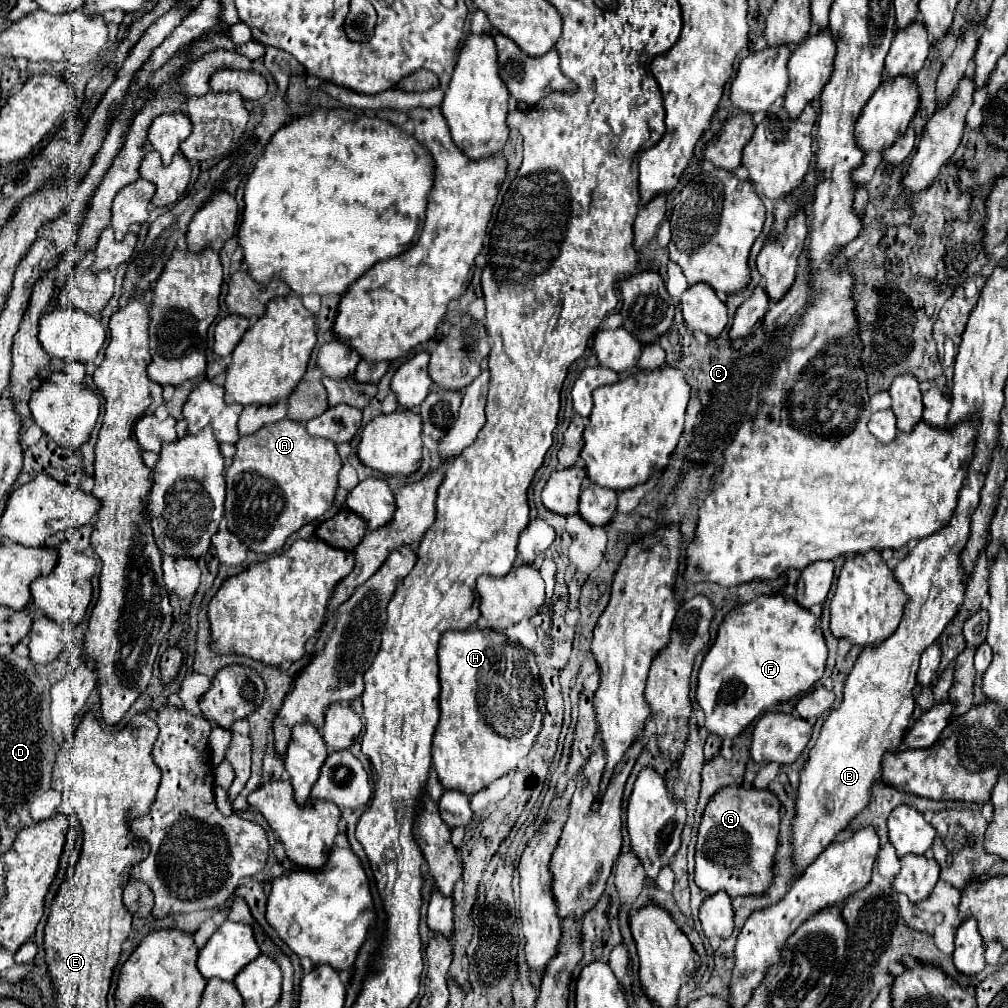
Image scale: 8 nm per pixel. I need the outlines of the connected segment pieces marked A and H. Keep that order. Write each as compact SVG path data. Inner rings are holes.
M300 380L288 398L288 420L266 424L236 442L236 454L224 472L224 516L228 530L254 552L272 554L280 550L290 534L318 520L334 502L342 460L330 440L310 436L304 426L308 420L326 412L326 396L320 380Z
M448 630L440 638L440 722L432 740L432 762L446 790L438 800L440 816L448 826L466 826L472 820L468 796L490 786L496 778L508 774L530 752L542 724L544 688L538 674L536 654L530 654L518 642L510 642L498 630Z

